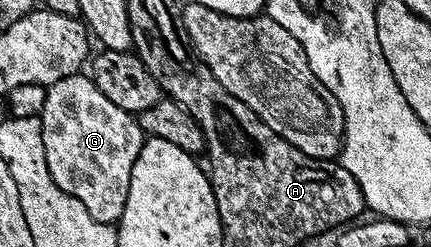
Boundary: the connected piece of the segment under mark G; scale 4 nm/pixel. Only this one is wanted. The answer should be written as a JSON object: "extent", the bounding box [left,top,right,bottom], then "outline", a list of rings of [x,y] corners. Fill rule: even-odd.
{"extent":[38,73,146,224],"outline":[[[77,73],[45,90],[44,110],[38,118],[42,125],[47,165],[54,181],[68,195],[82,201],[90,217],[100,223],[115,224],[122,217],[122,209],[126,209],[126,195],[130,193],[130,175],[146,138],[137,116],[133,112],[118,109],[118,105],[114,105],[114,101],[110,101],[110,97],[106,97],[106,93],[98,89],[91,77]]]}

